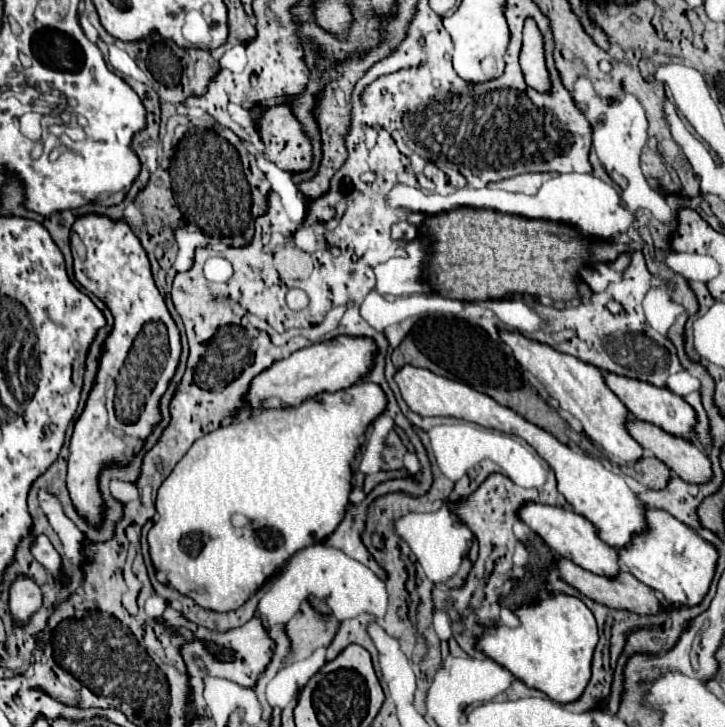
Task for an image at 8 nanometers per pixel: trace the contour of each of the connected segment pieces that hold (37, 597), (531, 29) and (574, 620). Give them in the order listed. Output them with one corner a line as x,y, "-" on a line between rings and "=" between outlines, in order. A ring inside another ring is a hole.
18,576
10,588
10,614
14,626
26,626
34,612
42,608
40,586
26,576
=
532,18
524,22
524,40
520,50
520,68
524,72
524,80
530,88
538,92
550,92
550,76
546,72
546,54
542,32
538,30
=
564,594
548,596
534,606
518,608
516,614
522,622
518,628
498,626
494,634
480,636
478,648
526,686
544,692
550,700
558,704
576,702
592,678
592,656
598,644
594,614
584,602

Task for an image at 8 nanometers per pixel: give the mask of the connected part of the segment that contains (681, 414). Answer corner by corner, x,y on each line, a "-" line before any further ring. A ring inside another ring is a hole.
608,374
606,384
638,420
650,422
650,424
662,428
664,432
668,432
672,436
680,436
680,438
690,440
690,442
696,438
696,432
694,432
694,428
696,428
696,410
682,396
670,392
668,388
656,388
656,386
650,386
648,382
640,382
640,380
626,378
626,376
616,376
616,374

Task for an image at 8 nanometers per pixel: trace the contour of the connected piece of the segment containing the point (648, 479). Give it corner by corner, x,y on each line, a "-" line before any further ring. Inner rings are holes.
644,454
642,460
638,460
638,482
652,490
662,490
668,486
670,480
670,468
660,462
654,454

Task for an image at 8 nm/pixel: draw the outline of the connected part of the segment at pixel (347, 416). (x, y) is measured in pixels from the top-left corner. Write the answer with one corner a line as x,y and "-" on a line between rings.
358,382
358,384
354,384
354,386
346,388
346,390
324,392
320,396
316,396
316,398
304,400
300,406
280,408
280,410
262,408
262,410
250,414
250,416
244,416
244,420
238,420
238,422
234,422
230,426
222,426
222,428
202,436
200,440
196,440
192,444
192,448
188,450
188,454
176,464
174,472
162,482
162,486
158,490
158,498
156,498
158,522
152,526
152,530
148,534
150,556
152,556
152,562
154,562
156,570
166,574
166,580
168,580
170,586
174,586
178,592
190,596
198,606
202,606
206,610
230,612
230,610
240,608
298,550
322,542
324,538
328,538
338,528
338,524
342,522
342,518
346,514
348,496
350,496
350,490
352,490
352,458
356,458
360,438
364,436
368,424
372,420
376,420
384,412
386,404
388,404
388,398
386,398
384,390
380,388
380,384

